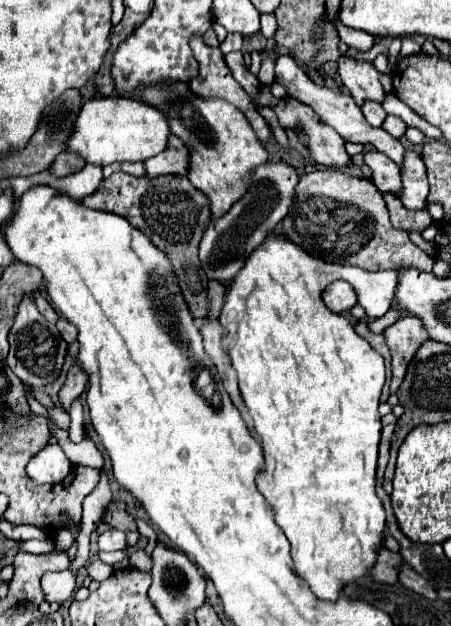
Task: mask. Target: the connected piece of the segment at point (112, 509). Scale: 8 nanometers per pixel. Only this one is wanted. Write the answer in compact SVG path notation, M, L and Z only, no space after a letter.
M111 501L103 513L103 523L107 523L113 529L121 529L121 531L137 531L135 519L127 513L127 505L123 501Z

